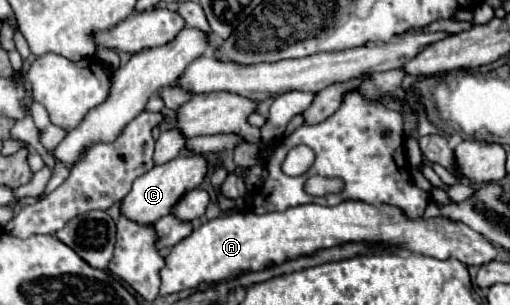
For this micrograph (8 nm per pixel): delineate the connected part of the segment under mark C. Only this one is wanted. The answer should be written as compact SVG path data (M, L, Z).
M183 150L175 160L155 166L153 170L149 170L147 174L139 176L133 182L131 192L121 200L121 214L133 222L137 222L139 226L149 226L153 222L157 222L157 218L163 218L167 214L171 214L171 208L177 204L177 200L197 188L203 182L203 176L207 172L207 160L199 154L187 154L187 150Z

